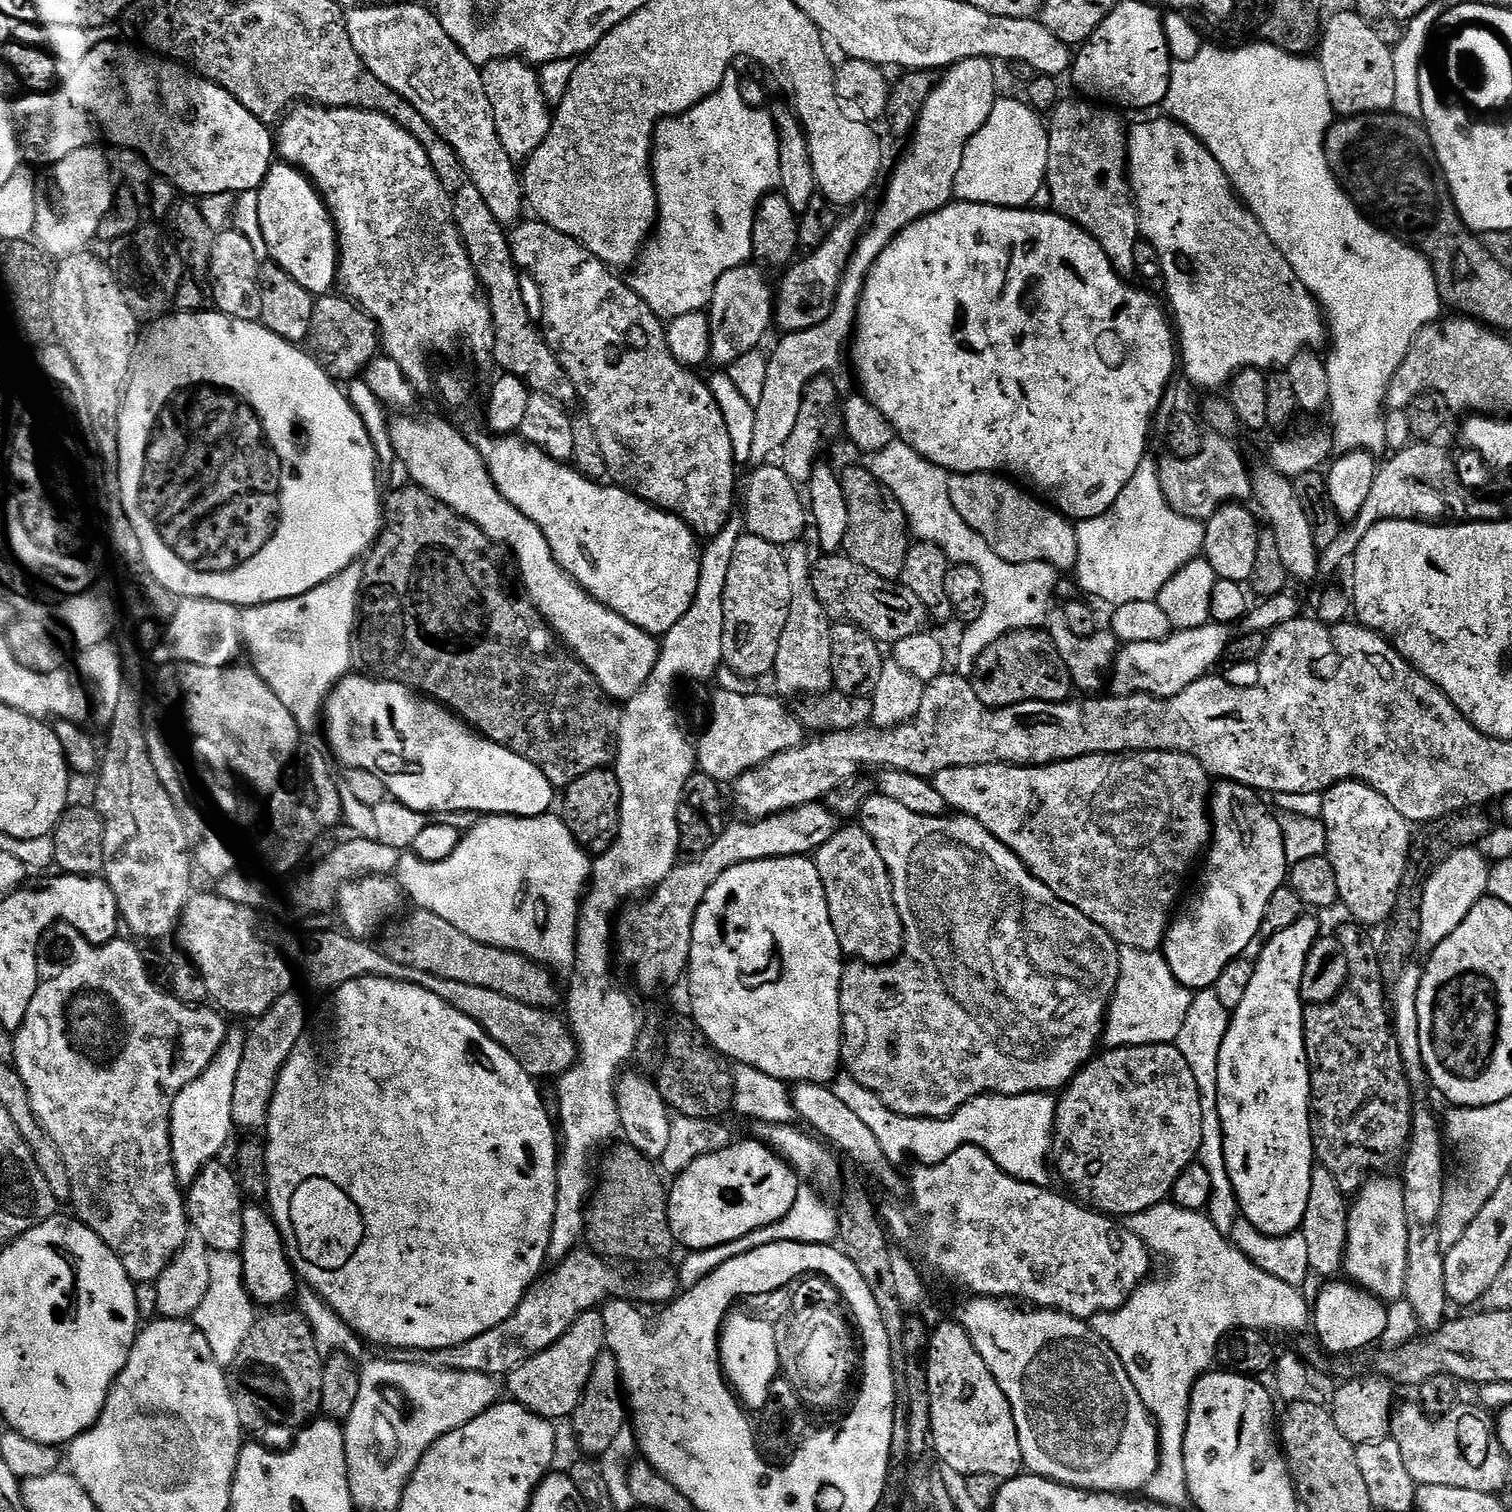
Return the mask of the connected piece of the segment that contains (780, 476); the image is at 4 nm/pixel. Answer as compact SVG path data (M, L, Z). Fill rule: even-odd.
M765 462L751 469L753 472L748 480L748 489L742 492L742 515L751 535L766 538L766 542L789 546L801 539L804 527L809 527L810 512L801 489L785 474L783 467L776 465L775 468L774 465Z

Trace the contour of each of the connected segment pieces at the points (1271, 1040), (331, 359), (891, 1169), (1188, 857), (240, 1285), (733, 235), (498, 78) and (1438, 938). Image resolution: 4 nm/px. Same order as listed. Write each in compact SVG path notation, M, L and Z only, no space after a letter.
M1305 914L1301 916L1294 926L1286 926L1278 934L1267 937L1264 949L1260 957L1255 957L1254 978L1250 978L1250 987L1246 995L1242 997L1242 1003L1230 1013L1226 1038L1222 1038L1222 1050L1218 1054L1218 1114L1222 1122L1222 1134L1224 1135L1224 1153L1226 1154L1226 1170L1230 1174L1230 1182L1234 1186L1234 1194L1240 1203L1240 1215L1248 1220L1262 1234L1271 1236L1288 1236L1291 1232L1301 1231L1306 1214L1306 1202L1310 1199L1310 1178L1314 1167L1314 1153L1312 1150L1312 1131L1310 1130L1310 1114L1312 1113L1310 1101L1312 1099L1312 1075L1308 1069L1308 1055L1304 1045L1304 1009L1306 1007L1300 999L1300 983L1302 982L1302 970L1314 942L1322 935L1320 924L1315 920L1315 915Z
M329 294L321 296L316 302L316 317L312 319L311 343L316 343L315 351L325 368L337 381L348 382L353 378L359 377L367 369L368 365L376 359L382 348L382 339L380 335L380 325L372 319L367 310L360 307L355 300L347 295Z
M798 1084L791 1089L792 1105L797 1117L802 1121L817 1137L823 1138L837 1153L849 1156L856 1164L861 1164L865 1168L863 1171L869 1177L873 1176L882 1187L888 1192L905 1191L906 1180L899 1176L897 1169L886 1158L882 1146L878 1146L878 1138L874 1138L874 1133L858 1119L852 1111L835 1097L831 1087L826 1084Z
M1119 752L1109 756L1079 756L1073 760L1063 760L1057 764L1039 766L1017 766L1014 764L979 764L942 770L934 783L938 794L947 802L953 813L961 816L973 816L998 842L1008 847L1018 859L1031 870L1038 882L1045 884L1062 902L1074 906L1090 922L1102 926L1106 934L1115 938L1120 948L1133 948L1143 952L1157 951L1164 943L1164 937L1170 927L1174 911L1172 907L1184 888L1184 879L1196 859L1205 855L1212 839L1212 817L1210 815L1210 777L1207 770L1194 758L1181 752Z
M209 1251L209 1264L210 1288L190 1319L202 1334L206 1334L206 1342L210 1342L216 1361L231 1366L234 1358L238 1358L238 1350L242 1350L242 1342L246 1342L246 1334L250 1334L258 1312L244 1285L244 1271L237 1253Z
M728 71L722 86L710 98L682 114L661 120L656 127L652 176L656 179L656 197L660 202L658 231L641 251L630 283L642 302L665 322L677 320L682 314L704 312L711 305L718 278L726 270L734 270L753 259L752 227L756 208L763 196L780 186L778 134L771 111L746 106L740 82L741 77L735 71Z
M523 58L496 60L487 65L484 83L488 85L488 97L496 115L502 144L506 146L513 160L527 161L534 150L538 150L538 146L546 142L554 119L553 109L541 84L541 73Z
M1475 847L1463 848L1450 858L1446 858L1432 871L1424 881L1422 894L1422 930L1420 931L1420 948L1431 950L1439 946L1458 926L1462 926L1462 918L1470 914L1470 910L1487 893L1489 861L1485 860Z

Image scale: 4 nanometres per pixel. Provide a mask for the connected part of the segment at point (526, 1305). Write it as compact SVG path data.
M591 1250L571 1252L564 1260L555 1265L552 1273L541 1275L540 1279L529 1288L522 1298L516 1312L506 1318L498 1326L486 1330L478 1338L470 1338L470 1342L462 1342L458 1346L439 1348L433 1352L423 1352L417 1348L401 1348L395 1353L395 1360L407 1364L425 1364L435 1368L453 1368L459 1372L481 1372L487 1376L507 1378L522 1362L530 1362L534 1354L542 1354L584 1312L599 1309L615 1298L629 1302L667 1305L678 1295L678 1276L672 1272L652 1272L649 1276L623 1276L615 1272L613 1265L603 1256L597 1256Z

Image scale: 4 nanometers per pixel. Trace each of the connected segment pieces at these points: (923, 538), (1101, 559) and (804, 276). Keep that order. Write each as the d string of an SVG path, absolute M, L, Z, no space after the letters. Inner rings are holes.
M899 438L892 440L890 446L875 453L871 460L870 471L874 474L874 478L878 478L878 482L882 482L882 486L886 486L886 490L890 490L894 494L894 498L898 498L908 519L909 533L917 541L941 548L952 564L974 566L974 570L978 570L978 574L982 574L982 582L986 582L986 610L982 610L982 618L978 618L973 624L967 625L963 629L964 637L960 640L958 672L965 678L971 677L972 668L976 664L977 658L982 654L982 650L986 650L986 646L990 646L990 642L1002 638L1007 632L1017 632L1019 628L1025 626L1039 625L1042 618L1049 615L1048 603L1053 602L1055 597L1057 569L1042 562L1011 564L998 558L998 554L994 554L994 550L990 550L990 546L986 546L986 538L982 538L982 534L978 534L973 528L966 526L966 522L962 522L962 514L958 514L958 510L954 510L954 502L950 502L949 472L944 468L934 466L934 462L922 458L922 454L918 454L918 450L914 450L903 440Z
M1146 458L1141 462L1134 474L1134 478L1130 478L1130 482L1126 482L1122 494L1118 494L1118 498L1110 506L1110 510L1106 510L1098 518L1081 520L1076 524L1076 537L1078 538L1078 558L1074 569L1074 579L1085 593L1088 594L1089 592L1090 595L1097 596L1100 600L1105 600L1108 606L1115 606L1122 602L1155 600L1156 595L1162 590L1162 586L1166 586L1166 582L1170 582L1170 578L1174 574L1178 574L1178 570L1182 570L1182 566L1186 566L1190 561L1197 559L1204 551L1204 524L1194 518L1186 518L1182 514L1178 514L1168 505L1166 498L1162 494L1159 463L1155 459L1152 461L1152 458Z
M856 206L839 217L826 242L818 246L818 250L801 255L787 269L788 272L774 292L774 324L781 333L801 332L810 330L810 326L818 326L834 310L834 302L838 298L840 283L848 265L852 251L856 249L857 242L864 234L870 223L870 212L864 206Z

